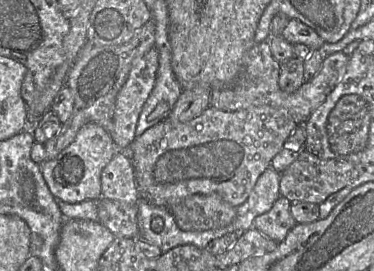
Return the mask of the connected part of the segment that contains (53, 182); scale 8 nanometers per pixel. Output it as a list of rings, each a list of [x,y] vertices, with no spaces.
[[[89,122],[75,140],[54,159],[41,164],[43,177],[54,197],[67,203],[80,203],[101,198],[101,173],[117,153],[117,148],[102,126]]]

